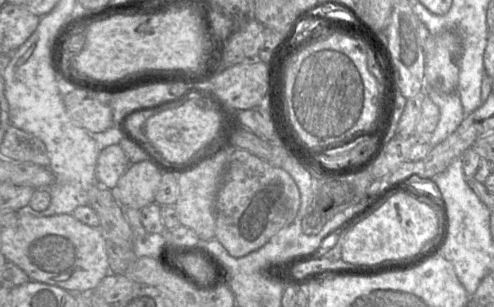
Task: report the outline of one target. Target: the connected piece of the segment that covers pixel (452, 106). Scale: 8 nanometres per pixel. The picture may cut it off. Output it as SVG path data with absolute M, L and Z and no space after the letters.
M425 88L425 94L439 108L440 118L437 127L429 137L428 143L434 147L450 136L465 118L465 113L456 92L444 93L433 88Z

